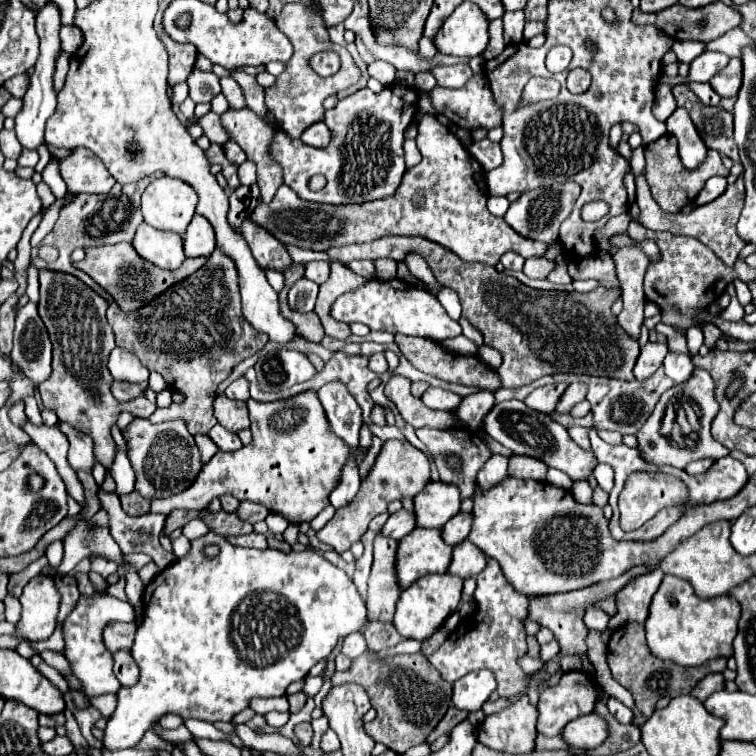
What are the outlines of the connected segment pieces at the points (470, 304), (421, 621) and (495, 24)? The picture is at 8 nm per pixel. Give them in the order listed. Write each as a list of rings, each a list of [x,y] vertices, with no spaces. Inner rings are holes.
[[[386,236],[370,244],[340,246],[328,250],[328,254],[340,262],[360,258],[404,260],[408,254],[420,254],[434,278],[458,292],[460,304],[464,306],[464,318],[468,318],[468,322],[482,332],[484,344],[502,354],[504,362],[502,368],[498,368],[498,374],[504,388],[524,386],[556,372],[634,380],[632,368],[640,354],[638,340],[618,328],[616,316],[610,310],[614,300],[620,296],[620,290],[596,288],[584,294],[532,290],[516,278],[498,272],[494,266],[464,262],[454,256],[454,252],[438,248],[438,244],[408,236]]]
[[[448,572],[444,574],[426,574],[418,578],[410,588],[406,588],[398,600],[396,606],[396,616],[394,616],[394,626],[404,638],[414,638],[414,640],[424,640],[432,636],[442,622],[456,612],[460,596],[462,596],[462,584],[464,580],[458,576],[452,576]]]
[[[490,20],[490,42],[488,42],[488,48],[486,52],[482,54],[482,58],[486,60],[492,60],[496,58],[502,50],[504,50],[504,40],[502,40],[502,20]]]

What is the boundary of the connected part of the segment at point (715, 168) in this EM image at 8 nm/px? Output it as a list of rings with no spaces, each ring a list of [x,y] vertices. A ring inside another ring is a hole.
[[[666,134],[662,138],[658,138],[656,142],[648,144],[644,148],[644,156],[646,156],[646,170],[644,170],[644,176],[646,176],[646,182],[652,190],[652,196],[654,200],[660,204],[660,208],[664,212],[680,212],[686,204],[692,204],[694,202],[694,196],[702,190],[704,182],[718,174],[718,176],[728,176],[728,170],[724,168],[722,160],[720,160],[720,154],[716,150],[710,150],[708,152],[708,158],[706,162],[694,170],[694,172],[686,172],[678,160],[678,144],[676,144],[676,138]]]

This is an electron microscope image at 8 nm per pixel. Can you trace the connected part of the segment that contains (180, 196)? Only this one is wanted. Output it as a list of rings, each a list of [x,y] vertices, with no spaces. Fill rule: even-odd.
[[[160,176],[142,194],[144,222],[170,232],[186,232],[198,204],[196,190],[180,178]]]

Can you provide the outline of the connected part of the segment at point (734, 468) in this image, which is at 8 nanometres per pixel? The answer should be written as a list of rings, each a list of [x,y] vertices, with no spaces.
[[[724,456],[716,460],[710,470],[702,476],[686,476],[684,470],[670,468],[672,476],[682,480],[688,488],[688,500],[686,506],[700,506],[700,504],[712,504],[718,500],[726,500],[730,496],[736,496],[740,488],[748,482],[748,474],[742,462],[734,460],[732,456]]]

